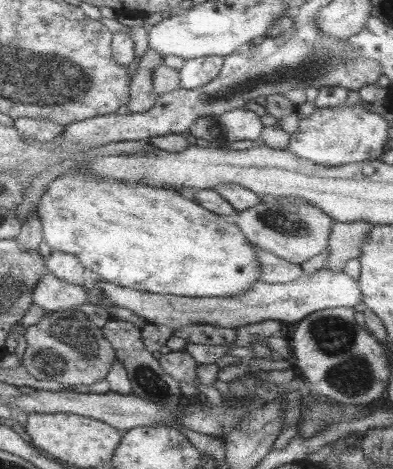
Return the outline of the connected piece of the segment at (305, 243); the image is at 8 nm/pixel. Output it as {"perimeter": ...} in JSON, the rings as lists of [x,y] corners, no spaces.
{"perimeter":[[[273,200],[262,201],[251,209],[238,212],[238,215],[236,224],[252,245],[297,265],[328,249],[328,239],[334,222],[332,217],[311,204]]]}

